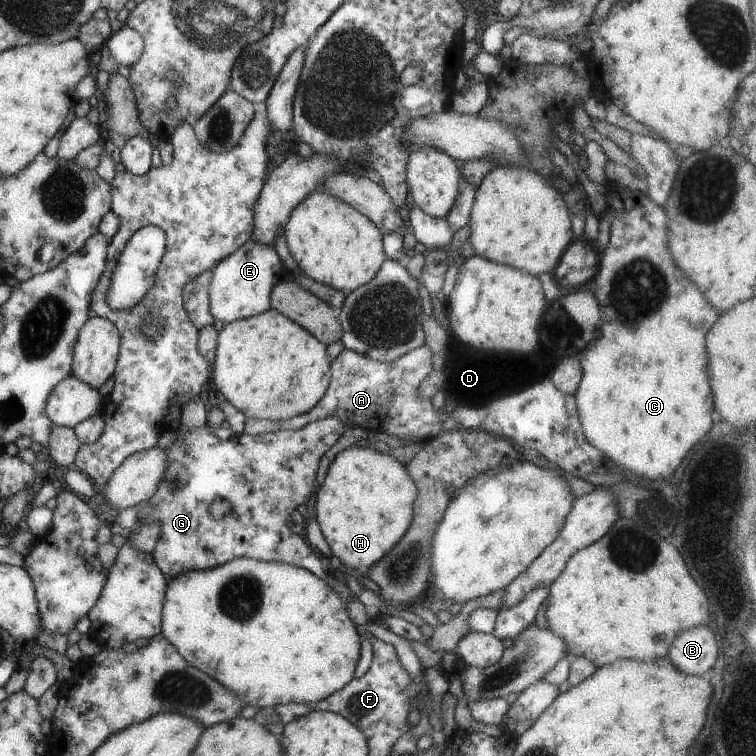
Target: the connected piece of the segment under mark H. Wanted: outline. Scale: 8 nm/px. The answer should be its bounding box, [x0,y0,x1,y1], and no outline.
[309,445,418,575]

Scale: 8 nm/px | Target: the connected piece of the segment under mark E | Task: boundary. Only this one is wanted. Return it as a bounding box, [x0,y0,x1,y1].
[208,240,287,324]

